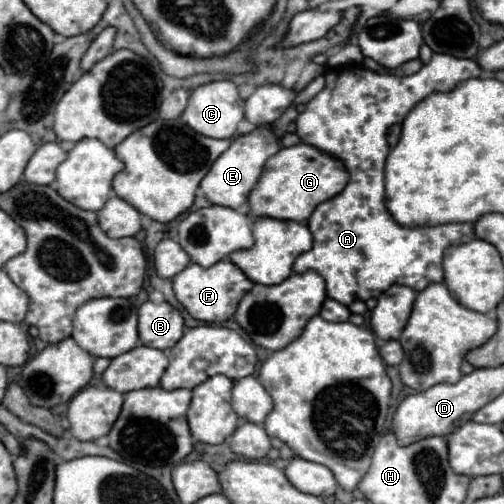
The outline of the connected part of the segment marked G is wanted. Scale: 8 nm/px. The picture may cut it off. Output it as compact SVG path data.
M298 143L294 147L282 147L276 155L268 159L268 165L264 165L264 173L256 183L256 189L252 189L252 193L248 195L250 213L254 217L272 217L280 221L306 223L312 211L320 203L340 195L346 183L348 183L348 171L338 159L332 159L330 155L306 143Z

